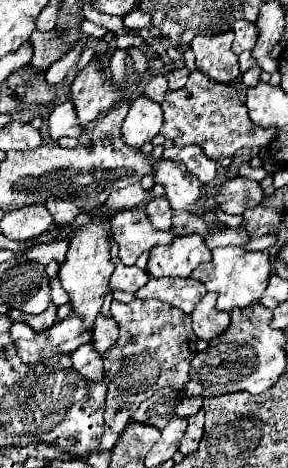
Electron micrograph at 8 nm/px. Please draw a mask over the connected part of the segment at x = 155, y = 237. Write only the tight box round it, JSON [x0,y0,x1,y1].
[111,209,173,265]

